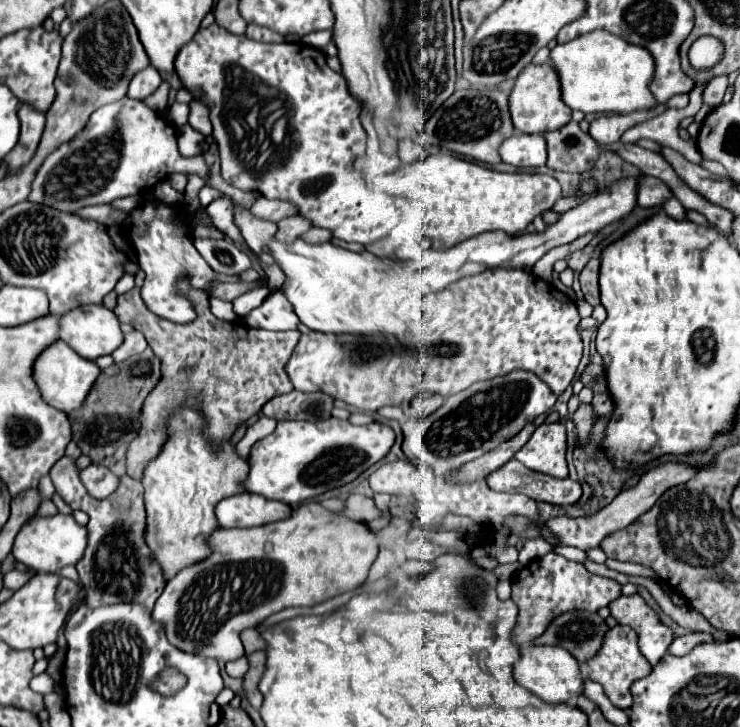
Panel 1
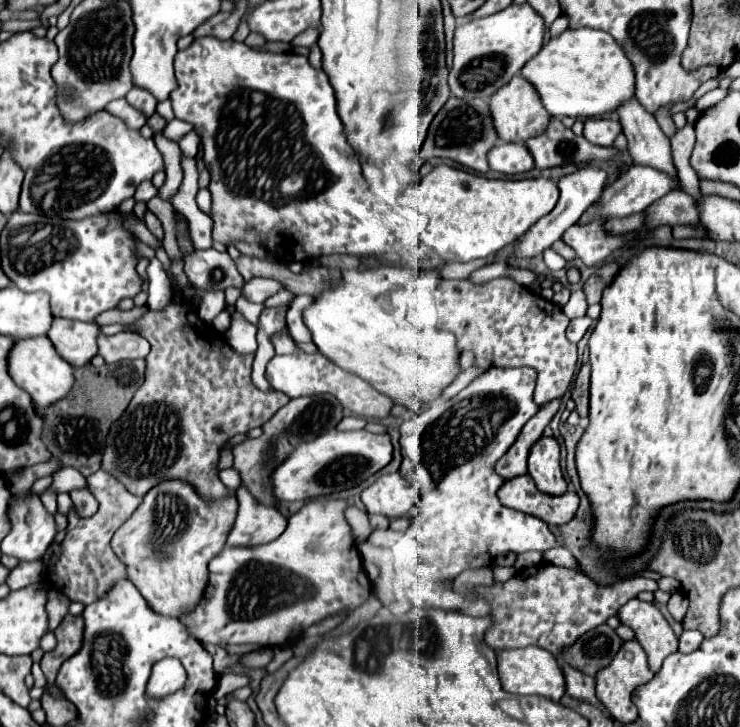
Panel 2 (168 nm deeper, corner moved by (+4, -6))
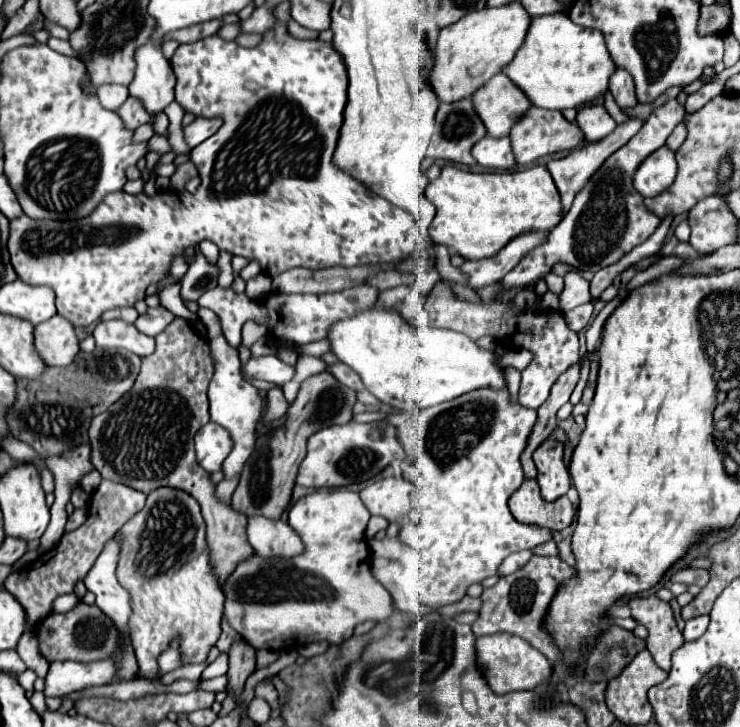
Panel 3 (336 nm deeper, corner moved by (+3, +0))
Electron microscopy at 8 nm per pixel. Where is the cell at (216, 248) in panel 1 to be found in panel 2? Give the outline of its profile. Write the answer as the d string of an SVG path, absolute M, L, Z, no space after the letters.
M195 250L183 258L183 272L193 288L203 290L225 290L229 286L243 288L245 280L237 272L235 262L227 252L217 250Z

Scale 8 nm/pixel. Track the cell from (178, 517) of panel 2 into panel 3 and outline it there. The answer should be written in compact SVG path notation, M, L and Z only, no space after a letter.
M178 488L152 490L140 514L132 516L132 520L128 520L116 534L120 538L116 576L132 594L132 646L140 670L144 670L144 674L152 674L152 670L156 670L156 654L168 646L168 638L172 638L172 634L180 634L180 646L184 650L184 658L188 658L188 664L204 662L220 636L224 594L220 590L214 566L210 564L206 524L200 514L198 500Z

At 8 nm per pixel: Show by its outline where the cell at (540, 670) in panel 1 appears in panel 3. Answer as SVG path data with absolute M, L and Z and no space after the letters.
M494 634L478 638L476 652L478 666L482 674L486 674L486 680L496 694L508 694L514 690L542 690L546 682L550 682L554 672L544 654L540 654L536 648L532 648L528 642L514 634Z

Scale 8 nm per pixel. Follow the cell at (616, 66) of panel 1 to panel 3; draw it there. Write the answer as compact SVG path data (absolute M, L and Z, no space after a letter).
M566 14L532 18L528 38L516 58L504 68L504 74L530 98L534 106L546 110L566 110L592 104L608 90L616 64L606 48L600 30L582 28Z

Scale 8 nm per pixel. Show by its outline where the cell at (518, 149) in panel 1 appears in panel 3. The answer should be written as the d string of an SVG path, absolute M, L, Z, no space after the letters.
M486 136L472 148L472 156L478 160L478 164L500 168L500 170L510 170L510 168L516 168L518 164L512 152L510 138Z

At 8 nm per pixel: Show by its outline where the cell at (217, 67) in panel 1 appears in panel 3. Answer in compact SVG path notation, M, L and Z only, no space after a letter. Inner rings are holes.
M276 22L274 30L268 30L264 34L264 42L256 48L242 48L236 42L226 42L220 36L208 36L192 44L180 44L174 56L170 58L172 70L178 78L176 84L176 102L184 108L184 112L194 114L196 118L220 118L222 126L214 136L198 144L198 172L202 178L202 184L196 194L184 192L178 194L174 190L170 192L156 192L156 196L148 198L146 194L136 194L130 196L124 190L108 194L98 208L84 218L78 220L34 220L28 218L26 214L10 220L10 238L8 238L8 252L12 258L12 266L18 274L20 280L32 284L32 286L50 286L56 294L56 306L58 314L68 318L74 326L88 326L100 320L100 316L106 310L118 308L118 306L134 306L136 300L144 298L144 292L150 284L156 284L164 274L170 270L170 260L176 254L184 254L186 248L198 246L202 240L212 240L220 250L228 250L234 256L244 256L248 260L258 260L262 266L262 272L266 274L280 274L284 270L290 270L292 266L308 266L308 268L320 268L320 266L358 266L358 264L392 264L400 262L408 256L414 254L420 242L420 226L416 218L394 206L392 202L376 196L370 192L362 182L352 178L348 172L340 170L332 162L332 154L336 148L338 132L342 126L342 112L346 104L346 86L348 86L348 76L344 72L344 62L340 62L340 54L330 48L330 44L320 42L320 40L296 40L288 34L288 30L280 30L280 22ZM214 178L224 178L224 194L216 196L216 180Z

